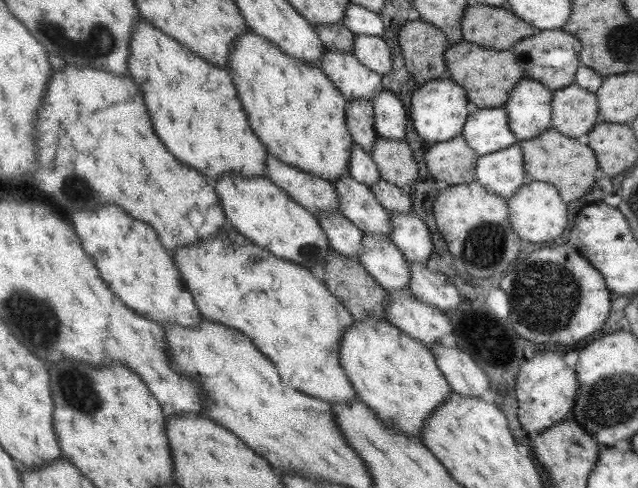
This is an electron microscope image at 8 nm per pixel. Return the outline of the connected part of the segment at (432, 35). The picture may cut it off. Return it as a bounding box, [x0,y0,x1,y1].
[398,19,450,83]

